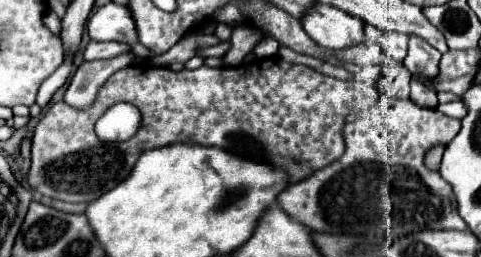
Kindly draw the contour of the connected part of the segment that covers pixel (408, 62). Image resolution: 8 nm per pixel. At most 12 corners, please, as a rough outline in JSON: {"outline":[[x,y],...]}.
{"outline":[[409,38],[403,64],[433,82],[441,54],[421,38]]}

